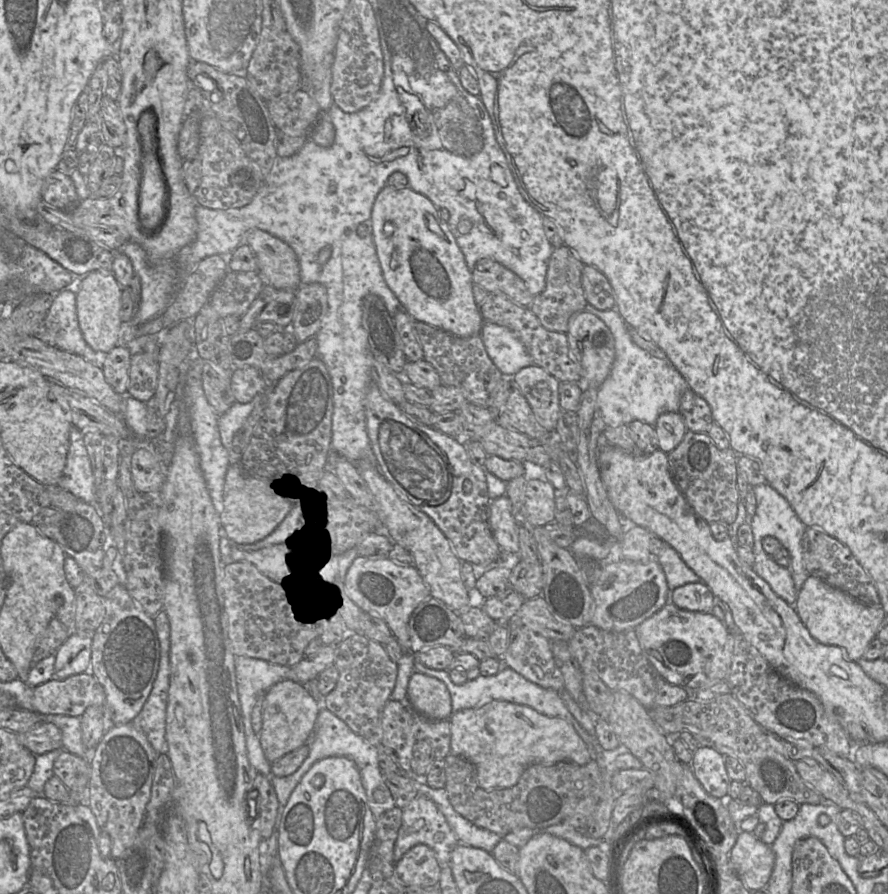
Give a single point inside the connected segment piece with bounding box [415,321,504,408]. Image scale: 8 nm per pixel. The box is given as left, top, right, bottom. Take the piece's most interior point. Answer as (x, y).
(462, 362)

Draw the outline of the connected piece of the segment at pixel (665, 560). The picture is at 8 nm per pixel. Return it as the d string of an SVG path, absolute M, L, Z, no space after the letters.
M666 544L656 558L666 575L670 591L687 583L700 582L701 578L685 563L680 554Z

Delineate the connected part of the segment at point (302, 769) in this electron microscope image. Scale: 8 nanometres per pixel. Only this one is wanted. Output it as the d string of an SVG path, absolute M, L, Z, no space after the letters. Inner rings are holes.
M321 706L313 733L305 744L309 745L309 754L302 765L293 774L285 777L270 777L280 806L286 805L291 793L298 785L301 778L314 763L327 757L346 757L351 759L359 770L368 805L374 818L378 819L383 813L396 807L392 794L383 779L383 773L378 765L378 747L371 745L364 738L353 732L344 721L329 709ZM377 789L383 790L385 793L386 801L384 803L378 803L374 800L373 793Z

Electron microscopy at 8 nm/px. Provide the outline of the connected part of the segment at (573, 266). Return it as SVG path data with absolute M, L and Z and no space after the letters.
M567 245L555 247L550 256L546 286L542 293L535 295L530 310L537 316L544 328L566 333L570 318L584 311L588 303L582 285L582 269L585 264Z

